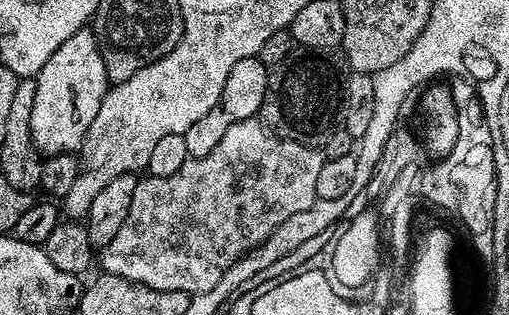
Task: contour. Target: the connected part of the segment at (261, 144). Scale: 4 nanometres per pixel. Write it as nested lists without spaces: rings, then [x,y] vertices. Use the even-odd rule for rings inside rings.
[[[254,120],[233,123],[231,130],[225,135],[221,135],[221,143],[213,147],[213,151],[204,157],[193,157],[177,171],[177,175],[168,177],[144,176],[137,183],[137,191],[133,191],[133,203],[129,203],[129,215],[125,215],[125,223],[121,223],[121,231],[113,235],[113,239],[108,245],[102,246],[103,253],[102,272],[121,275],[133,283],[141,283],[145,287],[153,287],[157,291],[185,291],[192,295],[207,295],[213,287],[217,287],[217,279],[221,279],[223,270],[238,261],[240,257],[250,253],[252,249],[257,248],[285,219],[293,219],[293,215],[298,213],[308,213],[315,207],[317,200],[317,175],[321,175],[321,167],[325,160],[322,152],[318,148],[302,145],[296,141],[286,141],[280,137],[274,137],[265,128],[259,127],[255,130],[256,122]]]

